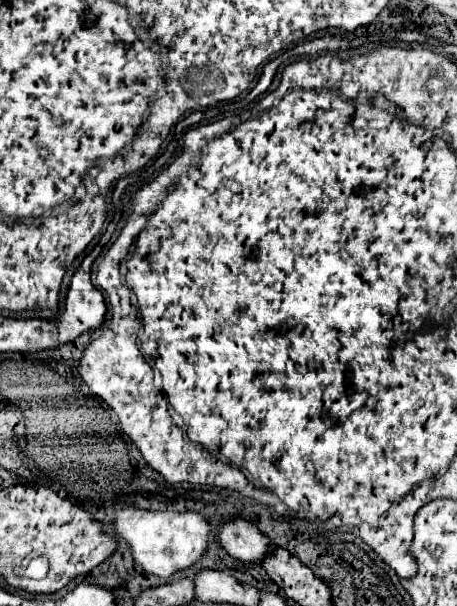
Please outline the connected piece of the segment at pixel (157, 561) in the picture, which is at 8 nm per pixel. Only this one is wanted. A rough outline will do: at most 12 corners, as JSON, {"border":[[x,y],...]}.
{"border":[[119,507],[115,537],[135,565],[169,577],[213,533],[195,511]]}

